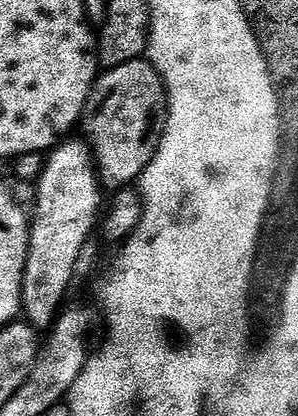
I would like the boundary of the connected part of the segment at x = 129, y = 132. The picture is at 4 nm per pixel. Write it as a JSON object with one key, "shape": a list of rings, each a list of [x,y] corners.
{"shape":[[[148,58],[108,68],[93,84],[79,131],[85,134],[83,139],[102,188],[110,187],[110,192],[116,193],[140,180],[165,131],[166,110],[165,82]]]}

